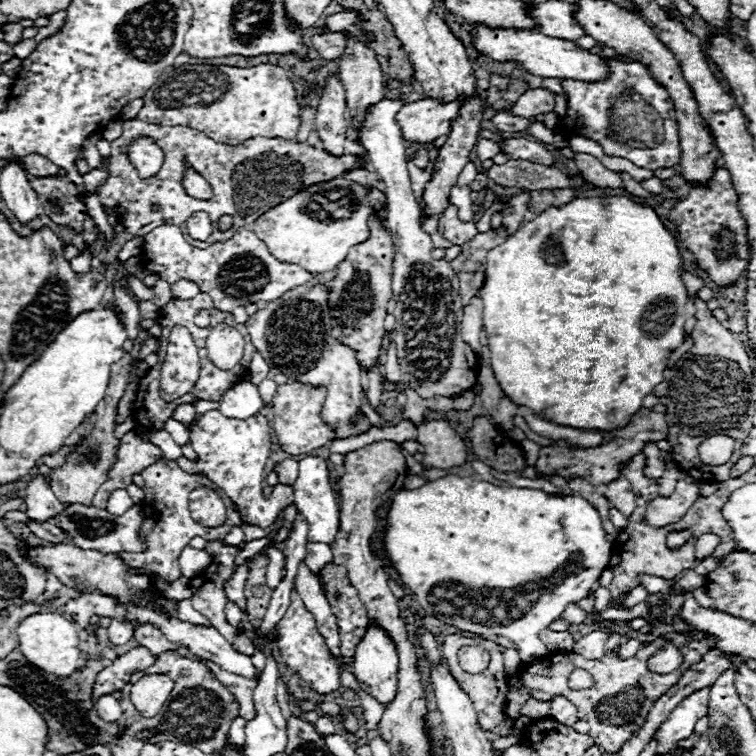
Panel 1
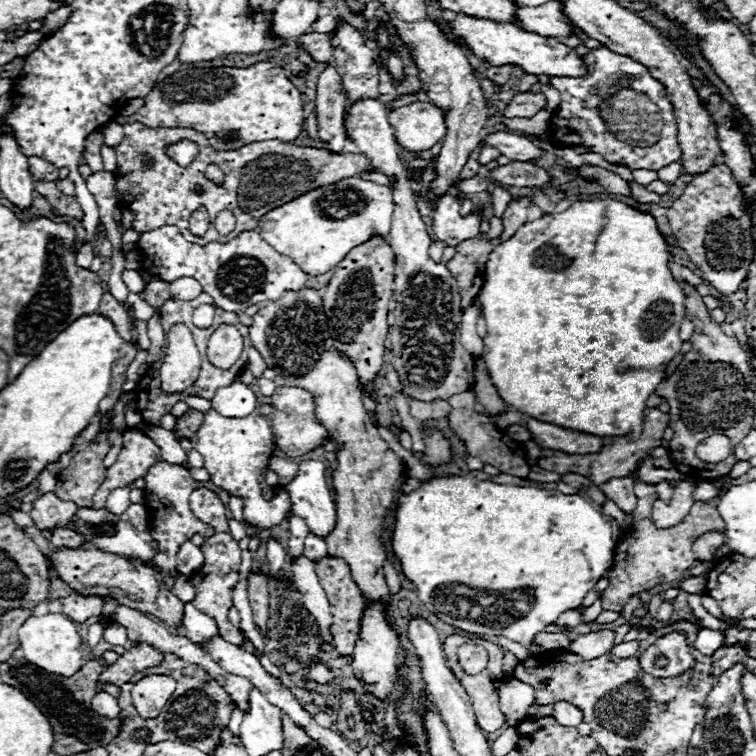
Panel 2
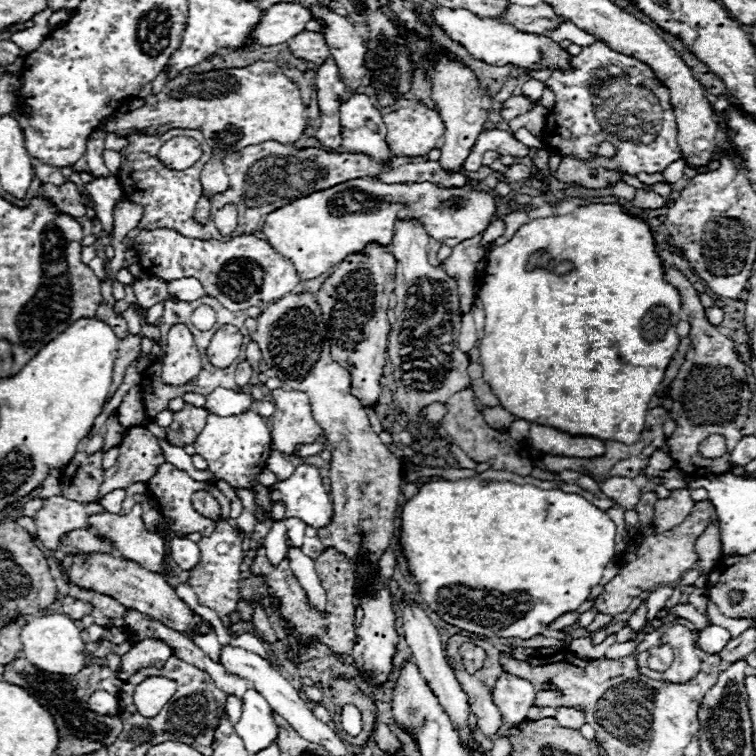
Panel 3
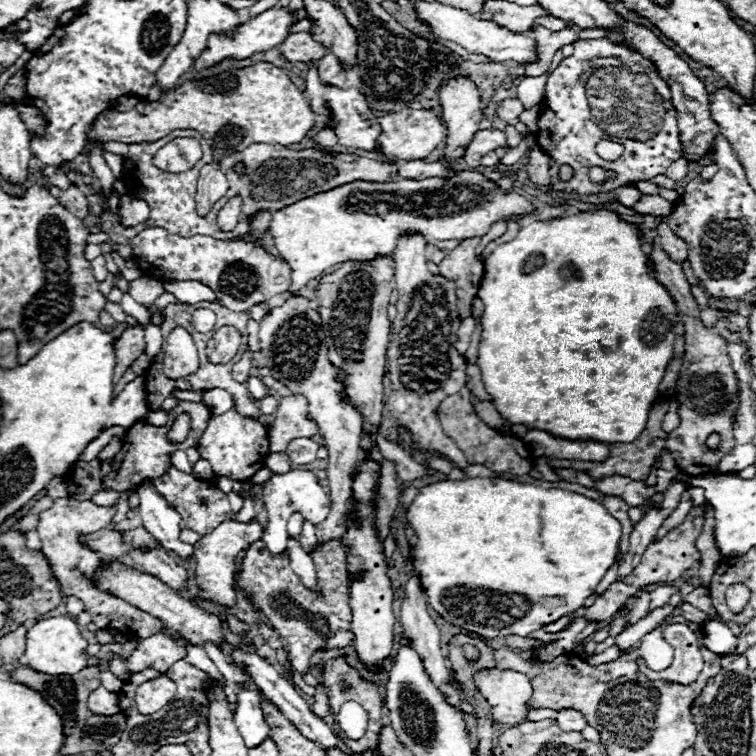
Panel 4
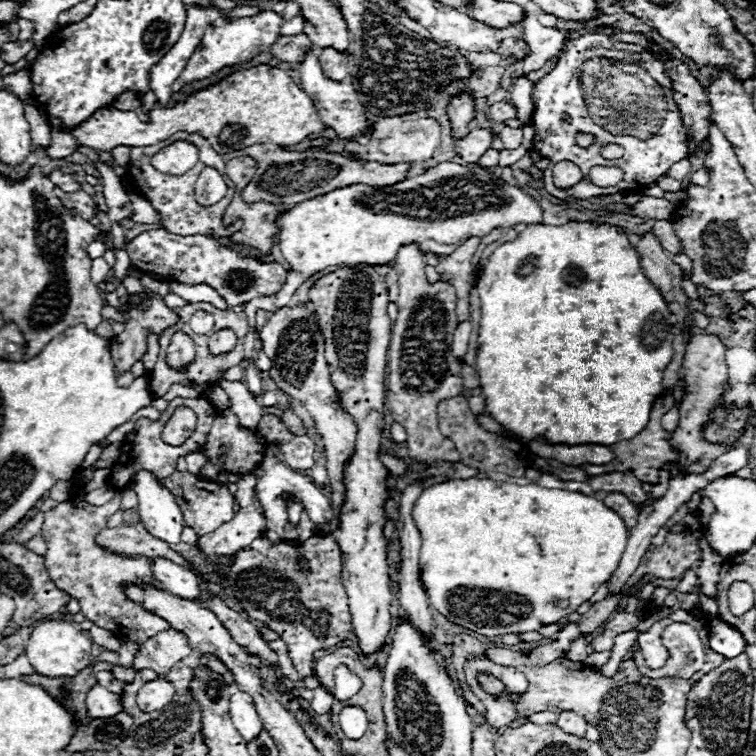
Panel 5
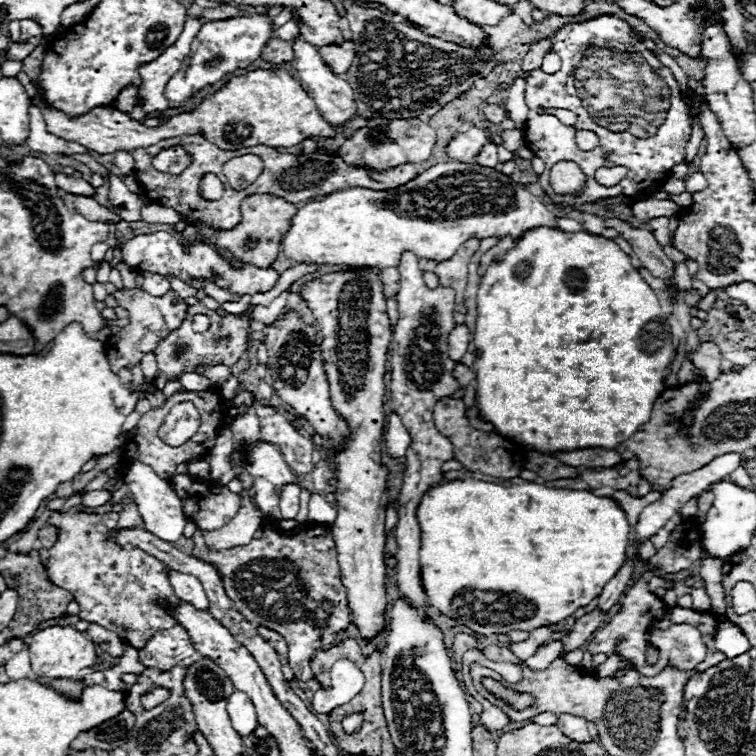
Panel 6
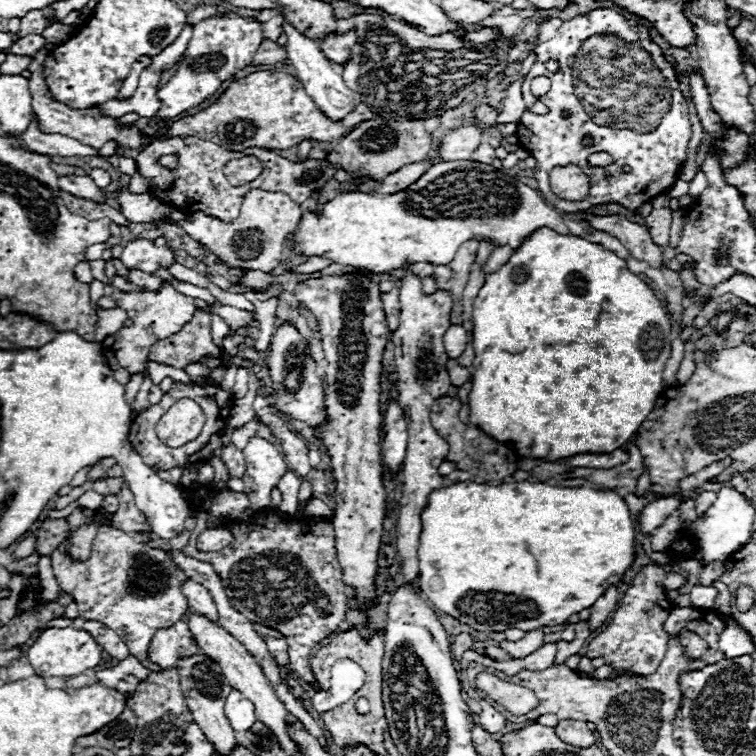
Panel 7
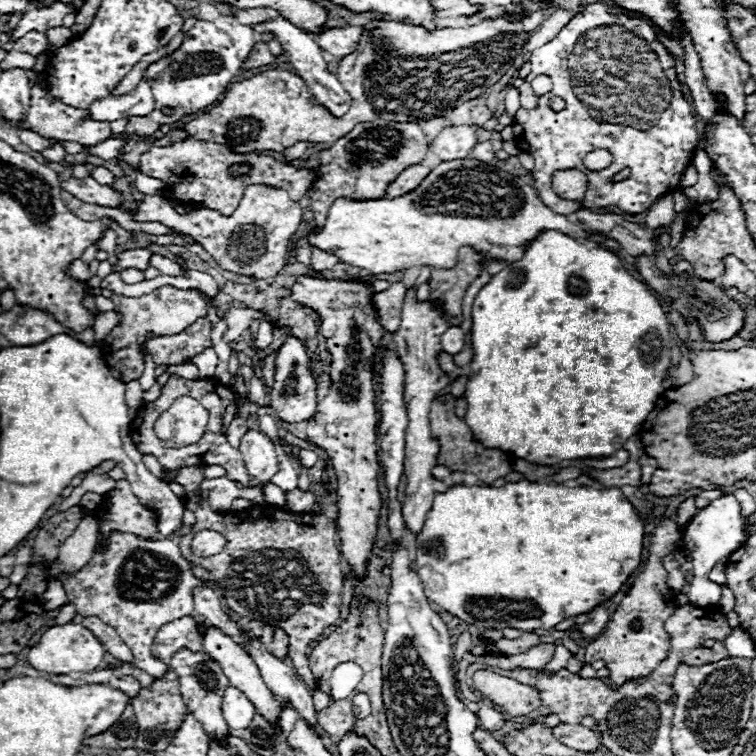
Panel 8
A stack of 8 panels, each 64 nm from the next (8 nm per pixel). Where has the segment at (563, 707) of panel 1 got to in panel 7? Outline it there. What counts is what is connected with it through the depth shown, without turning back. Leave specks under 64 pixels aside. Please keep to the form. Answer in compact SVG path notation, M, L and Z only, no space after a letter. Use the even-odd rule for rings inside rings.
M560 720L556 726L556 734L558 738L562 738L562 742L572 744L572 746L592 746L596 744L596 736L592 730L588 730L586 722L580 720Z

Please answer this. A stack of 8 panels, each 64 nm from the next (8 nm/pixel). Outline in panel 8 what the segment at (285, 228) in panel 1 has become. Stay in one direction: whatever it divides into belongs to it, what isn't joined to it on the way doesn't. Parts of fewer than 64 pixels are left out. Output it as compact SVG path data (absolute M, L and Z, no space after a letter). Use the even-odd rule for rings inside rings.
M466 158L462 162L440 162L416 190L400 198L380 198L366 202L350 202L338 198L328 210L324 230L320 234L312 232L308 240L312 246L336 254L344 264L364 268L370 274L392 274L412 266L456 268L458 250L462 246L472 246L476 252L488 256L490 260L516 262L524 256L526 244L530 244L544 230L556 230L572 238L590 236L578 224L568 222L566 216L552 212L538 198L538 192L520 176L508 174L498 166ZM262 320L260 328L258 328L258 334L256 334L256 346L266 350L266 348L270 348L272 340L274 340L274 326L270 322Z

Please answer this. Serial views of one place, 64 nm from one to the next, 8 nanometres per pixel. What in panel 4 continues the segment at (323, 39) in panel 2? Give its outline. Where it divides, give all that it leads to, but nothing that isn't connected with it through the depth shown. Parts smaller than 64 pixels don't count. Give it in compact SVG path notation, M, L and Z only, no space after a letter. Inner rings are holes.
M298 32L298 34L290 34L286 38L286 42L282 42L280 54L290 60L290 62L310 62L310 60L320 60L328 48L324 48L322 44L314 42L310 32Z

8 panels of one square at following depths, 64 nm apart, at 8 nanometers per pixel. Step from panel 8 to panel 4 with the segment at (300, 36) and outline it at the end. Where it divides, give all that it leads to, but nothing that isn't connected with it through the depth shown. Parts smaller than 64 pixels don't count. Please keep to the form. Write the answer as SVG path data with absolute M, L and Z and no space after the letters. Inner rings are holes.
M310 62L308 74L306 74L306 90L304 90L306 98L310 100L310 106L314 110L314 114L322 116L324 122L330 122L330 126L334 126L334 132L338 136L338 142L346 148L360 148L360 150L374 150L376 148L376 138L380 134L380 124L376 120L376 116L372 114L372 110L368 108L364 94L360 94L356 88L336 88L336 86L328 86L320 80L318 70L316 70L316 62Z

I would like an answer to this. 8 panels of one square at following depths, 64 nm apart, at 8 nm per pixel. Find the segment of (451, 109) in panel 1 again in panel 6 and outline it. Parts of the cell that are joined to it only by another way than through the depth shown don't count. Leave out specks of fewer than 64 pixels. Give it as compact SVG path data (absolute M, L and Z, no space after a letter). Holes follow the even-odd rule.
M372 118L364 128L358 128L350 138L346 138L346 142L338 148L336 156L340 156L348 166L362 166L382 172L400 164L428 160L434 144L436 144L436 130L426 122L422 122L420 118L406 118L406 120Z

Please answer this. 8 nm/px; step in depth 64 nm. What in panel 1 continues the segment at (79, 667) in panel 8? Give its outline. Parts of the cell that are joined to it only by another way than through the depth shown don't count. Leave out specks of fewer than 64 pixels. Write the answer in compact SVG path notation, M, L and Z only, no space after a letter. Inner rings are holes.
M58 612L32 614L20 622L20 626L16 628L16 634L18 634L18 644L20 644L18 650L34 666L38 666L54 676L70 676L70 674L74 674L74 670L78 670L78 666L80 666L78 662L80 662L80 654L82 654L78 648L78 642L80 642L78 630L62 614L58 614Z

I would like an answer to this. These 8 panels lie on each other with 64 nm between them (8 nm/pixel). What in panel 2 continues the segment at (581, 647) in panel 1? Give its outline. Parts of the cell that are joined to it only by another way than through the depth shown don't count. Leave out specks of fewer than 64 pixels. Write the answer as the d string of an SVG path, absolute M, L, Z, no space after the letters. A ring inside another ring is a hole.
M592 632L572 640L570 652L582 656L584 660L592 660L606 654L606 650L610 650L612 644L614 644L614 632Z

